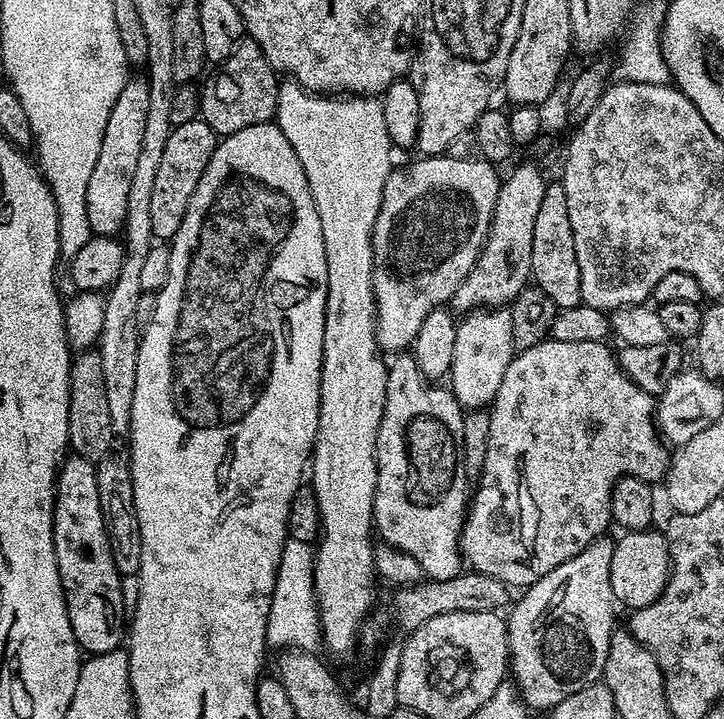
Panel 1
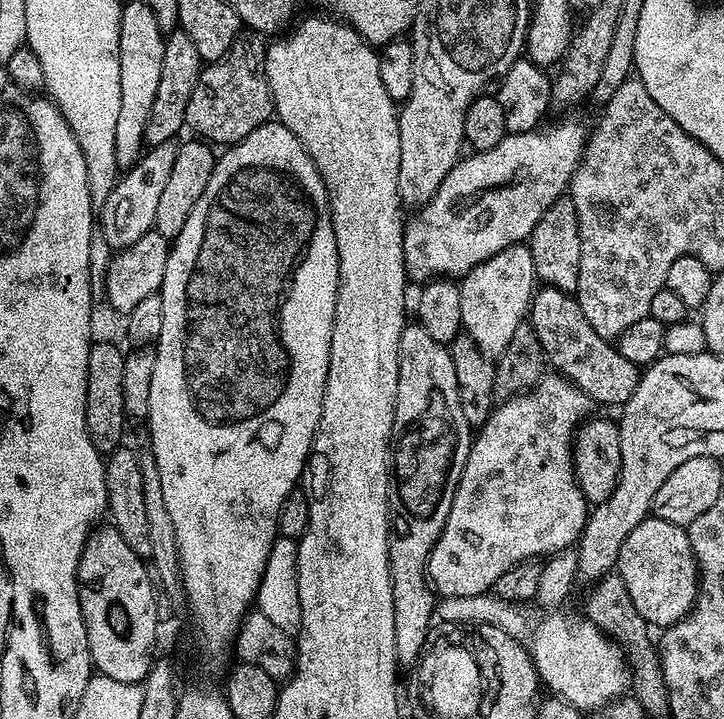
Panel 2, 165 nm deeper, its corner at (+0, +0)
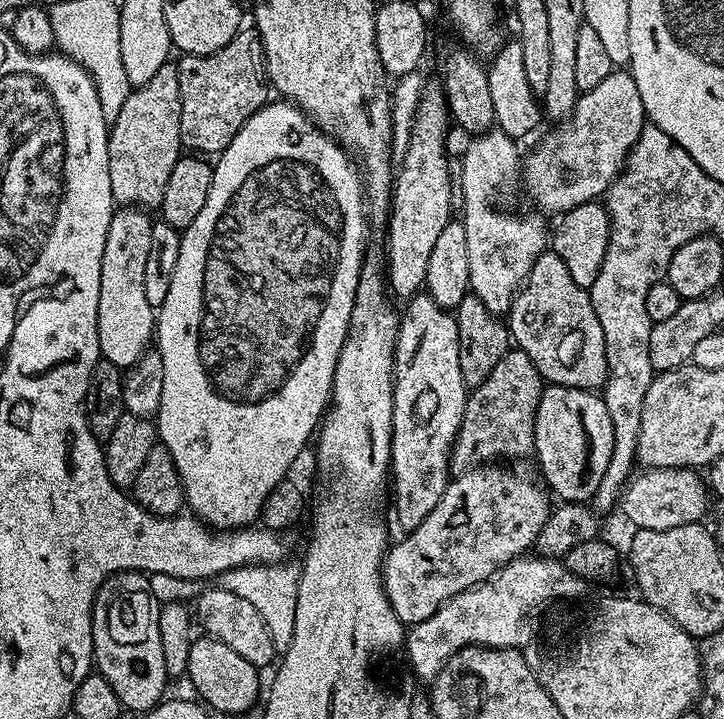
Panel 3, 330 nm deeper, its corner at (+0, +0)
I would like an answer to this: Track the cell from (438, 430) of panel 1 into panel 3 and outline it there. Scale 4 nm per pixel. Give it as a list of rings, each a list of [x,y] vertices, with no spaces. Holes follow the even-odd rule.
[[[417,294],[407,301],[404,313],[399,313],[398,334],[396,335],[396,368],[392,372],[392,385],[394,386],[394,398],[392,399],[392,462],[390,465],[390,486],[396,490],[396,520],[404,527],[404,530],[416,528],[438,506],[442,494],[446,490],[450,479],[449,460],[452,454],[452,447],[456,444],[456,436],[460,432],[460,423],[463,420],[463,410],[466,399],[466,389],[462,382],[462,366],[458,366],[458,326],[455,315],[451,311],[438,306],[434,298],[427,294]]]

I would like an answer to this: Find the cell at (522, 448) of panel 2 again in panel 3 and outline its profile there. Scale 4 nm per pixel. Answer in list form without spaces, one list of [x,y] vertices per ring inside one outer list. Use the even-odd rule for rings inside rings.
[[[498,467],[472,468],[449,479],[438,506],[405,540],[389,547],[382,569],[384,593],[404,625],[426,622],[447,600],[490,579],[535,545],[538,530],[546,526],[549,493],[530,477]]]

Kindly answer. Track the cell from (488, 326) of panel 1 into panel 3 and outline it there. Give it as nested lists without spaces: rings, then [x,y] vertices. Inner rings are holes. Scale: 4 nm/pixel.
[[[493,130],[473,136],[467,142],[468,149],[464,152],[460,168],[458,164],[458,192],[464,195],[462,221],[469,250],[469,289],[471,295],[482,298],[482,306],[486,306],[486,310],[503,317],[511,310],[514,298],[524,285],[524,279],[530,274],[534,262],[549,247],[550,228],[544,225],[545,217],[539,211],[531,210],[525,216],[515,216],[512,212],[496,208],[496,191],[510,187],[515,180],[517,183],[522,172],[522,152],[516,149],[517,141],[505,132]]]

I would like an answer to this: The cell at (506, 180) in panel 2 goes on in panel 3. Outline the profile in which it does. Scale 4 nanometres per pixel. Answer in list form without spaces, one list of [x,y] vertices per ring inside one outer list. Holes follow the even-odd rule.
[[[612,71],[598,86],[581,91],[576,99],[576,109],[567,120],[557,123],[553,132],[548,132],[540,140],[540,145],[532,153],[525,155],[522,160],[522,184],[528,191],[535,207],[541,213],[556,212],[563,214],[574,206],[582,206],[599,201],[608,191],[608,187],[620,175],[624,164],[628,161],[634,142],[642,134],[646,117],[642,106],[642,94],[638,94],[638,86],[634,86],[631,71]]]

